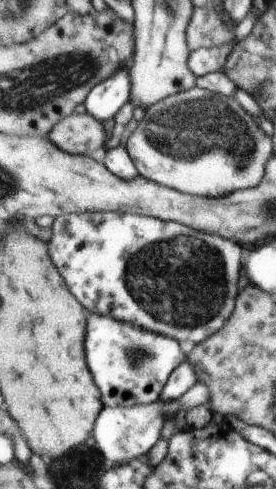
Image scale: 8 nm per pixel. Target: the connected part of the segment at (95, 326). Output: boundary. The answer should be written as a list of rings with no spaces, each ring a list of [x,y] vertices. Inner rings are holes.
[[[97,313],[86,314],[85,325],[85,360],[88,362],[89,372],[93,381],[100,390],[100,398],[106,407],[122,406],[132,407],[137,405],[148,405],[160,400],[161,389],[174,367],[184,359],[181,346],[176,340],[147,332],[133,325],[116,321],[111,317],[99,316]]]

